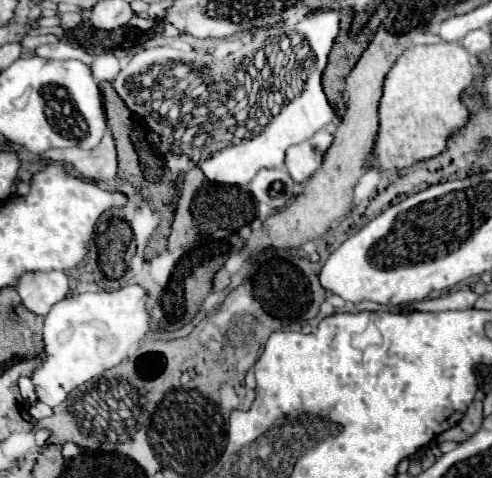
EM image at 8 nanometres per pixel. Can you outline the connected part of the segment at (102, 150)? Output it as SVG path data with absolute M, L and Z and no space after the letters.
M107 131L101 143L89 151L79 147L65 147L65 149L49 149L43 153L43 159L61 161L71 165L81 177L91 181L105 181L117 173L117 155L113 135Z

